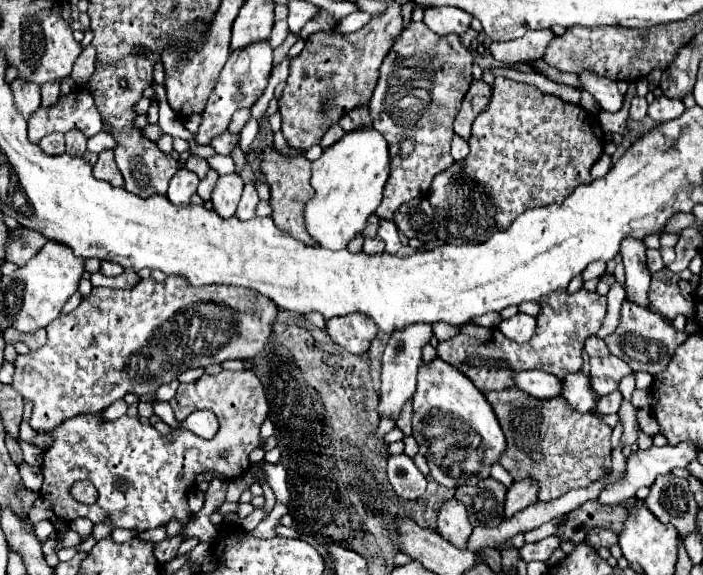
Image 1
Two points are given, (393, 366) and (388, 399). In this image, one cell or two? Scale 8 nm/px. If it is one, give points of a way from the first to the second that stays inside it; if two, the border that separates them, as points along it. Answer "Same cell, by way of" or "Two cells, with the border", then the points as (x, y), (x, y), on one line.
Same cell, by way of (393, 397)

